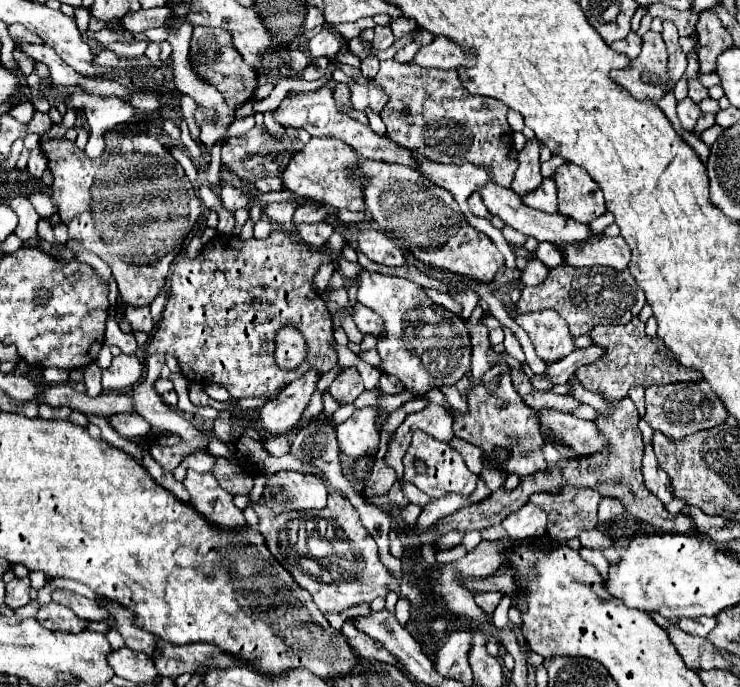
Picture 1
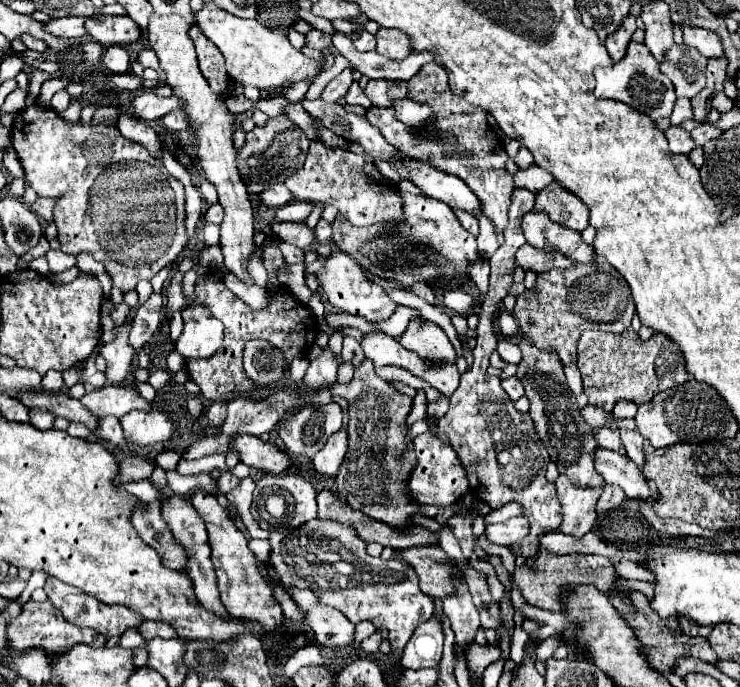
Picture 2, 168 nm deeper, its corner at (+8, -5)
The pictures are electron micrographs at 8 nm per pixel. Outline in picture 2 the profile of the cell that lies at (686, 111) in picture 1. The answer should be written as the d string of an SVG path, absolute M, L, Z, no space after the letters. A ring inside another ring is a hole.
M681 124L679 126L669 126L665 130L665 138L667 138L673 154L689 154L695 148L693 138L689 136L689 132Z

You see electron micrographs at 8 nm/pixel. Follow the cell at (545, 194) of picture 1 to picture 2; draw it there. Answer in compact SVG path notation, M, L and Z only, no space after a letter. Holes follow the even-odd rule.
M535 208L523 216L523 234L525 234L527 242L535 248L561 250L563 254L571 256L577 262L591 262L591 258L593 258L593 246L583 242L581 232L573 232L573 230L565 228L563 224L553 224L553 220L549 220L549 216L545 216L545 212L537 212Z

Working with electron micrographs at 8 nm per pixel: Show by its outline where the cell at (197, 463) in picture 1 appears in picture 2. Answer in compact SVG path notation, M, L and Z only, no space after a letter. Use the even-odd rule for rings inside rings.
M223 472L223 474L219 474L219 476L217 476L217 486L221 488L221 492L223 492L223 494L227 494L229 490L233 490L233 488L237 486L237 482L239 482L239 480L237 480L235 476L227 474L227 472Z

